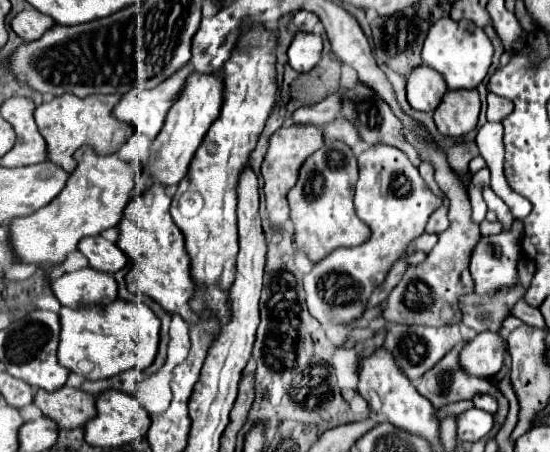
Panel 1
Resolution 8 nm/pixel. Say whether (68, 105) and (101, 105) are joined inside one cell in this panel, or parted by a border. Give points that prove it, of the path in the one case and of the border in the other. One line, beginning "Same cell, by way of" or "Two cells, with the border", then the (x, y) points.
Same cell, by way of (85, 106)

